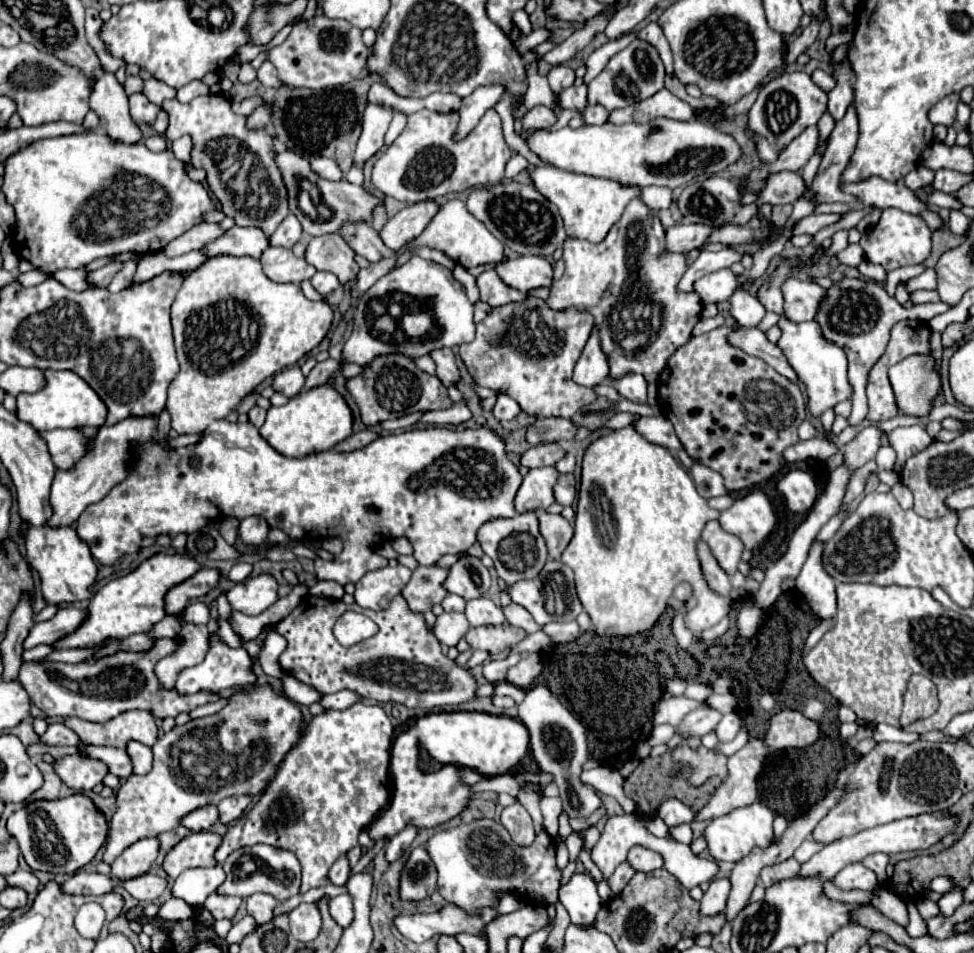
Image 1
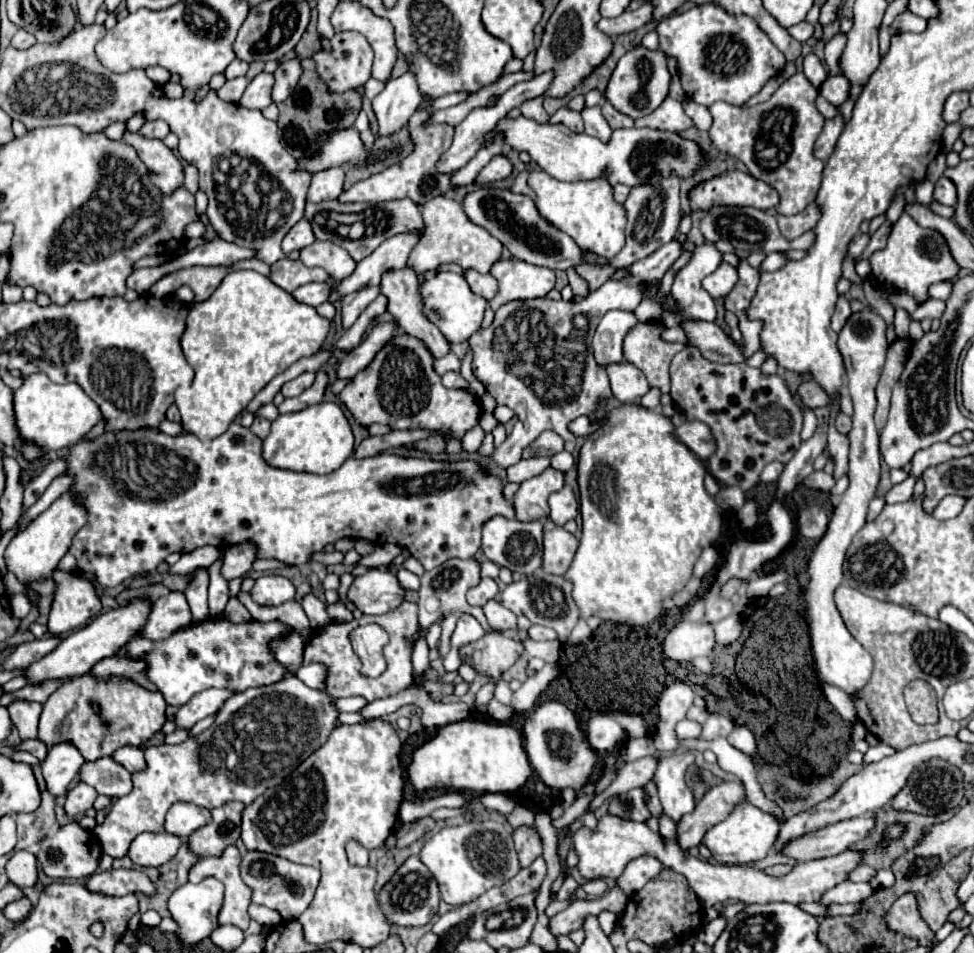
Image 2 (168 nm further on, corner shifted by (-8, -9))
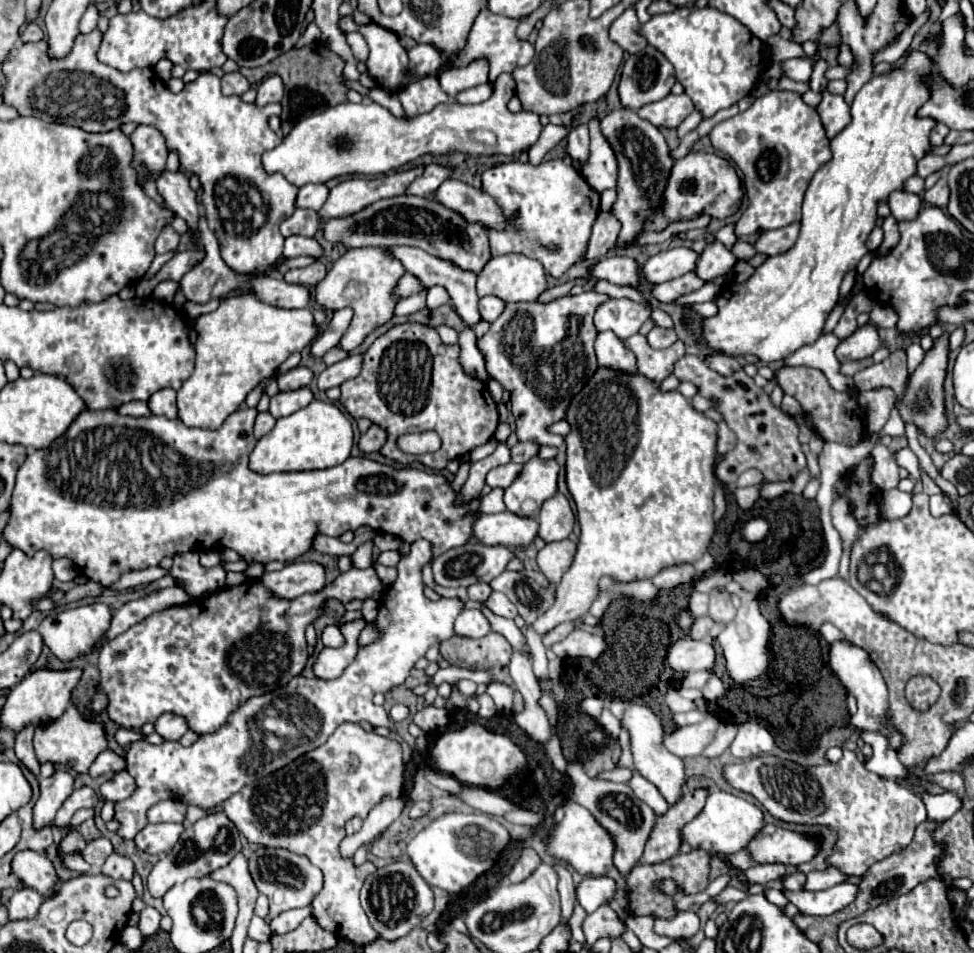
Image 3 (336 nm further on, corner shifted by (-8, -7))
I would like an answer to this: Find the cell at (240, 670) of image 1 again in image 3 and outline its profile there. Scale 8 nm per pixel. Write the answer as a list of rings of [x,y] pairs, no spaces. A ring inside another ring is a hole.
[[[163,714],[155,724],[155,732],[159,732],[165,740],[179,740],[187,730],[189,724],[179,714]]]

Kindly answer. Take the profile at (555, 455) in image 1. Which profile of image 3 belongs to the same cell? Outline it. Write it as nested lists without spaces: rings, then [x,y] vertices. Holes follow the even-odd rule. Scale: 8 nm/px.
[[[509,462],[509,464],[493,468],[489,472],[487,474],[487,484],[491,488],[509,488],[517,480],[517,474],[521,474],[521,464]]]

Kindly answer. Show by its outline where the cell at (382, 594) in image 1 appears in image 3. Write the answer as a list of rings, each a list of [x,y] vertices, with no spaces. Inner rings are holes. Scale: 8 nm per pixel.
[[[351,568],[349,572],[339,574],[335,582],[321,592],[303,594],[295,600],[277,600],[259,580],[249,580],[241,586],[223,588],[215,594],[197,598],[189,606],[175,606],[145,618],[125,634],[105,642],[99,654],[101,686],[109,698],[109,718],[123,728],[141,728],[145,722],[157,720],[165,712],[175,712],[185,716],[189,728],[199,736],[215,732],[241,702],[251,696],[273,692],[301,674],[309,658],[305,628],[321,614],[325,598],[337,598],[343,604],[351,600],[363,602],[367,598],[381,602],[381,598],[385,598],[385,584],[373,568]]]

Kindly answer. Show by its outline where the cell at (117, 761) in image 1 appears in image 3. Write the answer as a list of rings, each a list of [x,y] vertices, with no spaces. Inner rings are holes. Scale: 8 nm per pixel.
[[[123,770],[123,772],[117,772],[111,780],[103,782],[99,792],[105,800],[111,800],[111,802],[119,802],[119,800],[125,800],[133,794],[135,790],[135,780]]]

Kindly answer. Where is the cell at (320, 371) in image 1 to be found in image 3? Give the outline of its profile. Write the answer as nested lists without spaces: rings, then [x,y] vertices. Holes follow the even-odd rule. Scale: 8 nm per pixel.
[[[301,388],[301,390],[293,390],[293,392],[279,392],[277,396],[271,398],[269,412],[275,418],[289,416],[289,414],[297,412],[299,408],[309,406],[313,400],[315,400],[315,396],[313,396],[311,388]]]

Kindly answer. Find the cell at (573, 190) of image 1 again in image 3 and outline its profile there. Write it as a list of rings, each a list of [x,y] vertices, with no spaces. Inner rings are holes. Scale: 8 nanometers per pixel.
[[[563,160],[541,162],[539,166],[509,162],[483,172],[483,190],[491,194],[505,216],[515,216],[505,232],[487,230],[491,254],[519,252],[543,264],[545,272],[561,278],[587,254],[593,224],[599,216],[599,194],[585,182],[579,170]]]

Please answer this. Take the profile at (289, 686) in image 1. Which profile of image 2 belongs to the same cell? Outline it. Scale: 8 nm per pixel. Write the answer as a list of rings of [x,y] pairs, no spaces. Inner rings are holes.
[[[353,696],[353,698],[341,698],[341,700],[337,698],[335,704],[341,712],[359,712],[367,706],[367,700],[365,698],[361,700],[361,696]]]

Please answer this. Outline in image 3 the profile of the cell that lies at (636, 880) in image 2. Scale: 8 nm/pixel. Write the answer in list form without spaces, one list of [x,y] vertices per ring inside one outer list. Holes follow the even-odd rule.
[[[569,774],[573,780],[571,786],[571,798],[575,802],[579,802],[581,806],[585,806],[597,820],[601,826],[605,826],[609,830],[609,834],[613,836],[617,848],[615,848],[615,856],[613,862],[619,870],[619,874],[627,880],[631,870],[639,864],[641,854],[645,850],[645,842],[649,840],[649,834],[653,832],[653,822],[657,820],[655,812],[643,802],[639,800],[633,790],[627,784],[617,784],[617,782],[597,782],[587,778],[585,774],[581,776],[573,776]]]

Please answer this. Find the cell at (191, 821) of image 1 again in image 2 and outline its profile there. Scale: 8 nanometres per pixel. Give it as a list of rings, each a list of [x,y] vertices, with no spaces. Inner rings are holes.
[[[177,802],[169,808],[165,816],[165,830],[179,838],[185,838],[189,836],[189,832],[193,832],[193,828],[201,828],[201,824],[207,822],[209,822],[207,808],[199,808],[189,802]]]

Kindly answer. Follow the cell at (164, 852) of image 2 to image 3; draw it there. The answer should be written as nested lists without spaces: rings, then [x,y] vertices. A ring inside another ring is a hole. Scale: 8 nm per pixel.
[[[147,824],[137,836],[135,844],[147,854],[167,854],[179,840],[183,824]]]

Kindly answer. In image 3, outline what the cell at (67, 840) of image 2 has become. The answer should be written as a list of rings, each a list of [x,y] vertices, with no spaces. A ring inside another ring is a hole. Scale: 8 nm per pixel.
[[[57,848],[57,854],[59,854],[63,866],[77,872],[77,874],[85,874],[91,870],[91,866],[85,862],[85,858],[79,852],[65,852],[63,848]]]

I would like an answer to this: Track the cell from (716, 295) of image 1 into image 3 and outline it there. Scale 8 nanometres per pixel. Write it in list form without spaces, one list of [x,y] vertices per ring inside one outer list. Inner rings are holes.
[[[715,242],[701,252],[701,260],[699,260],[699,266],[697,266],[697,276],[703,282],[711,282],[719,276],[729,274],[733,270],[735,262],[737,262],[737,258],[721,242]]]

